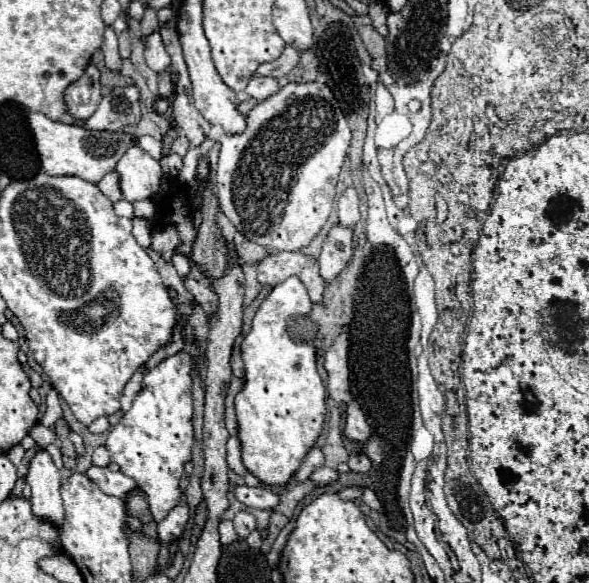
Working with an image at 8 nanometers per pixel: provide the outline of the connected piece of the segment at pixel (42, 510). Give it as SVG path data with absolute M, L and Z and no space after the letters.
M37 451L35 457L31 459L29 473L27 473L27 485L31 487L33 513L61 527L63 517L65 517L63 501L59 495L61 475L47 451Z

